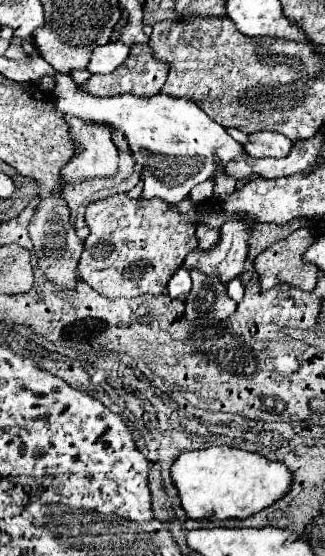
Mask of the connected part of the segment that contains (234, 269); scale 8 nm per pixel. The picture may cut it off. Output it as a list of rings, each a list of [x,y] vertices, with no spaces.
[[[226,220],[216,246],[208,250],[194,248],[184,260],[184,268],[198,270],[206,276],[218,276],[222,284],[238,278],[244,272],[244,260],[248,250],[248,228],[242,220]]]

